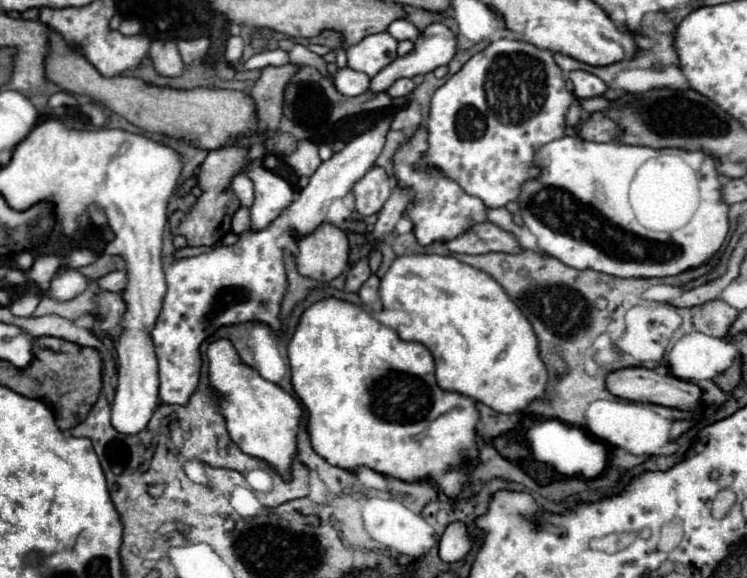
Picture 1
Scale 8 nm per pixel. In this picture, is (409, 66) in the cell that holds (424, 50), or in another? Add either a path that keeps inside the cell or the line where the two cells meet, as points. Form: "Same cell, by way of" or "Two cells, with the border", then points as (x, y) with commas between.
Same cell, by way of (419, 60)

